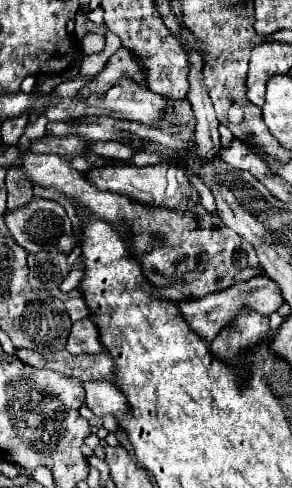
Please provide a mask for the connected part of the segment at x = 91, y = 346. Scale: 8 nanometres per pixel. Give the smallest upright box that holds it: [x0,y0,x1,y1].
[65,317,103,355]

